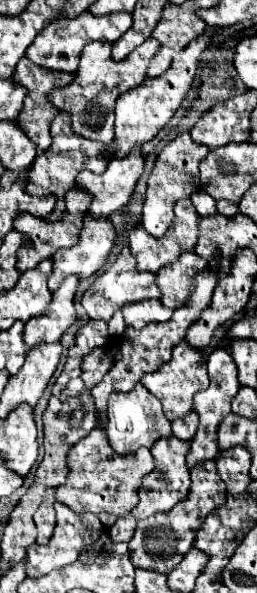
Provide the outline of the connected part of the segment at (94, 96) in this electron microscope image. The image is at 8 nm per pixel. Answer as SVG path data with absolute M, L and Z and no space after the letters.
M148 38L142 46L138 46L134 52L130 52L130 56L126 60L114 62L110 58L110 50L112 50L110 44L90 42L82 50L80 68L76 70L74 80L64 88L54 88L48 96L48 100L60 112L70 114L70 126L72 126L74 134L84 136L88 140L110 144L114 138L114 104L116 104L116 98L122 92L138 86L138 82L142 82L146 78L144 76L146 68L148 68L148 64L150 64L150 60L158 48L160 46L154 42L154 38Z

